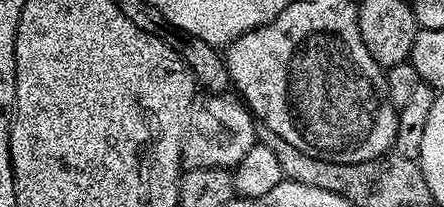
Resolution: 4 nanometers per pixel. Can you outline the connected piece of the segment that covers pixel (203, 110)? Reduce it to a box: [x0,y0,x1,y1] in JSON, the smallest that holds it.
[182,97,256,169]

